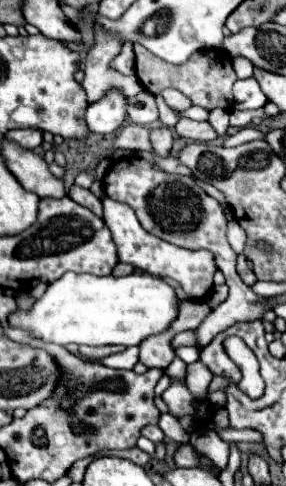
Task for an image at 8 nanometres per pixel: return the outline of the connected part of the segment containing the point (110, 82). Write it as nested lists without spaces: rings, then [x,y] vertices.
[[[96,31],[94,37],[96,37],[96,43],[86,57],[84,81],[82,81],[88,105],[100,101],[112,89],[118,89],[128,97],[140,93],[142,85],[138,83],[138,79],[134,75],[126,77],[108,67],[110,61],[120,53],[122,43],[116,43],[116,39],[112,39],[112,35],[104,35],[102,31]]]

